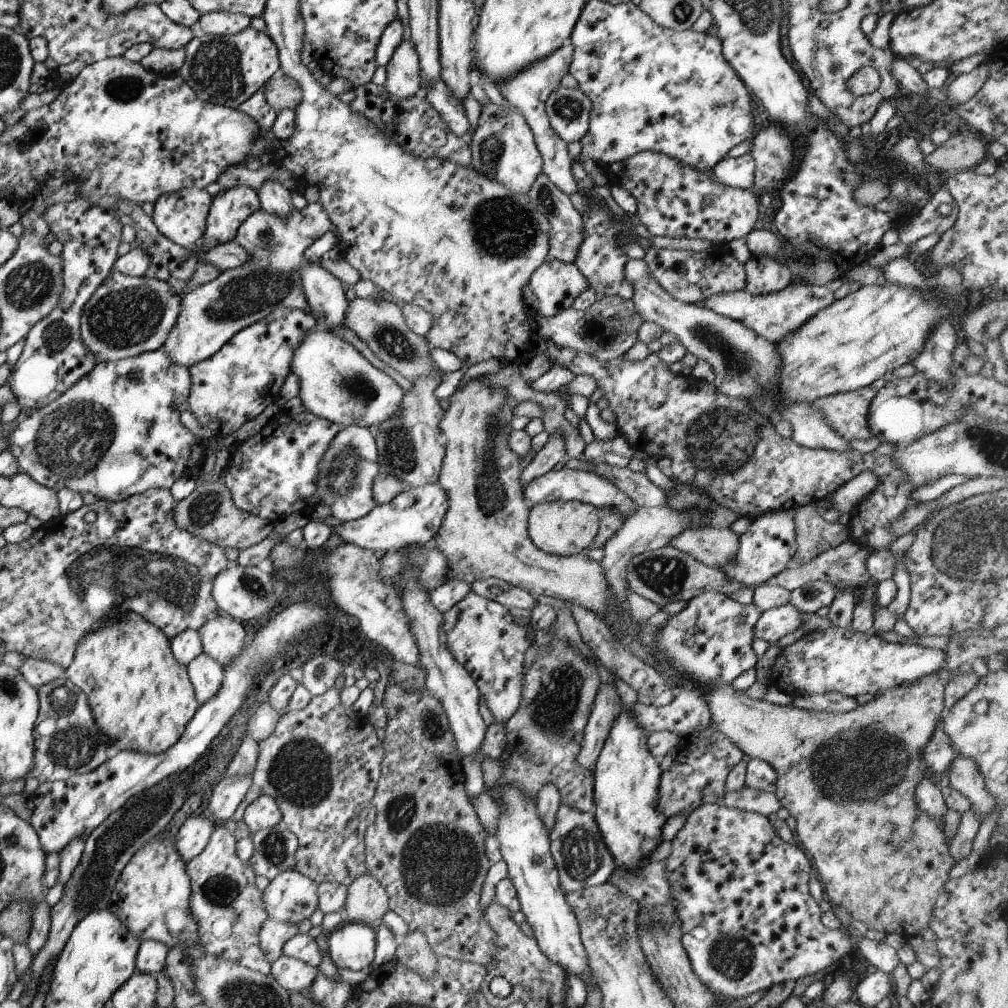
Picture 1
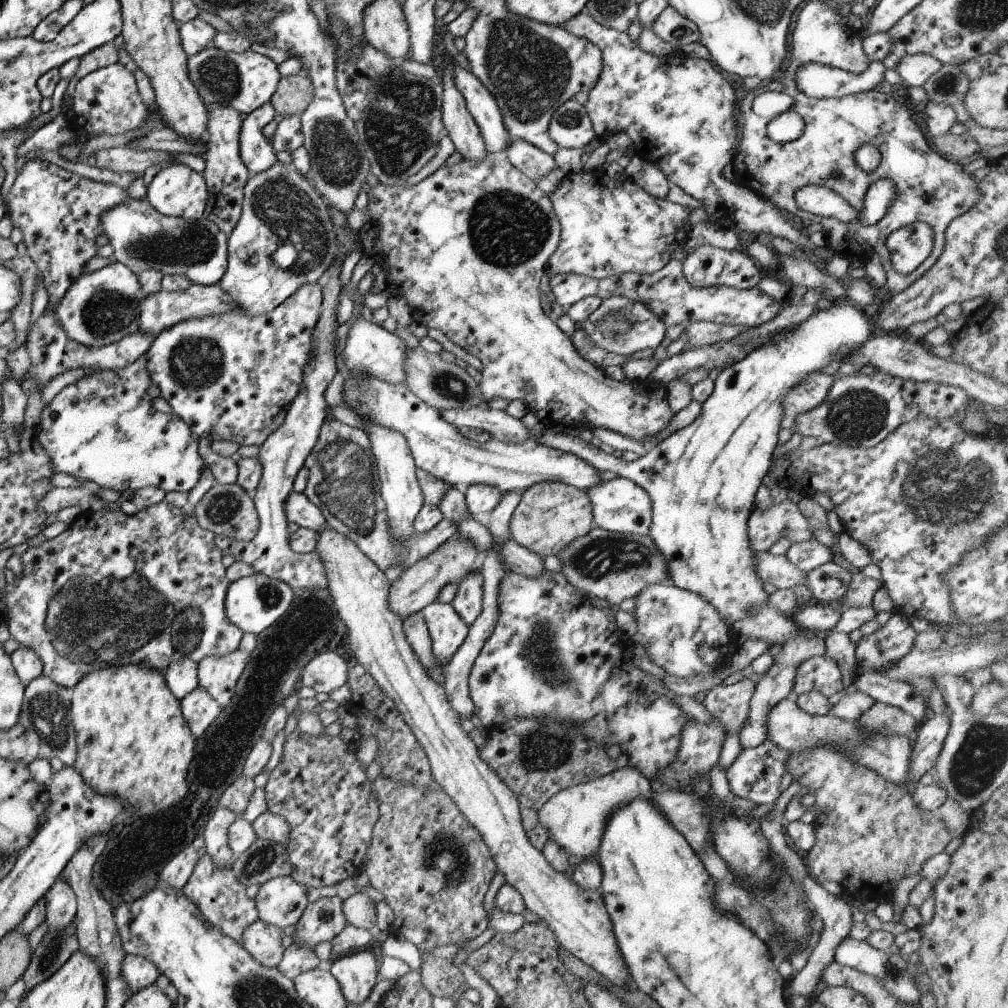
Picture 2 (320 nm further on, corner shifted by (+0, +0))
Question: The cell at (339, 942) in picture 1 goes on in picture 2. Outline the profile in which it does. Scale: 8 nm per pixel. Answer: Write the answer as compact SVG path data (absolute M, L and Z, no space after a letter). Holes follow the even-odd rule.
M351 952L331 961L329 973L339 986L344 1003L361 1004L375 984L379 963L374 952Z

